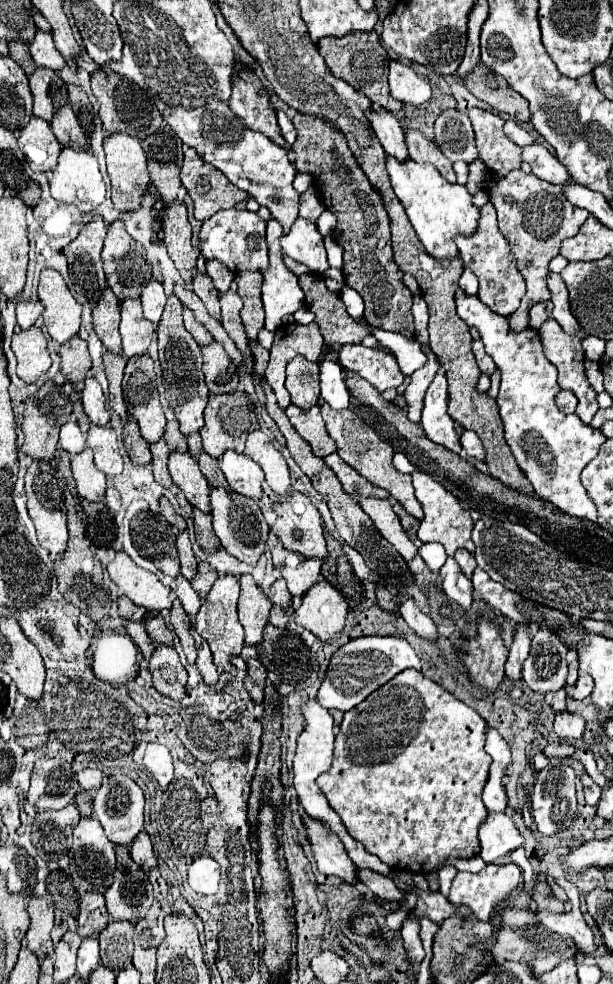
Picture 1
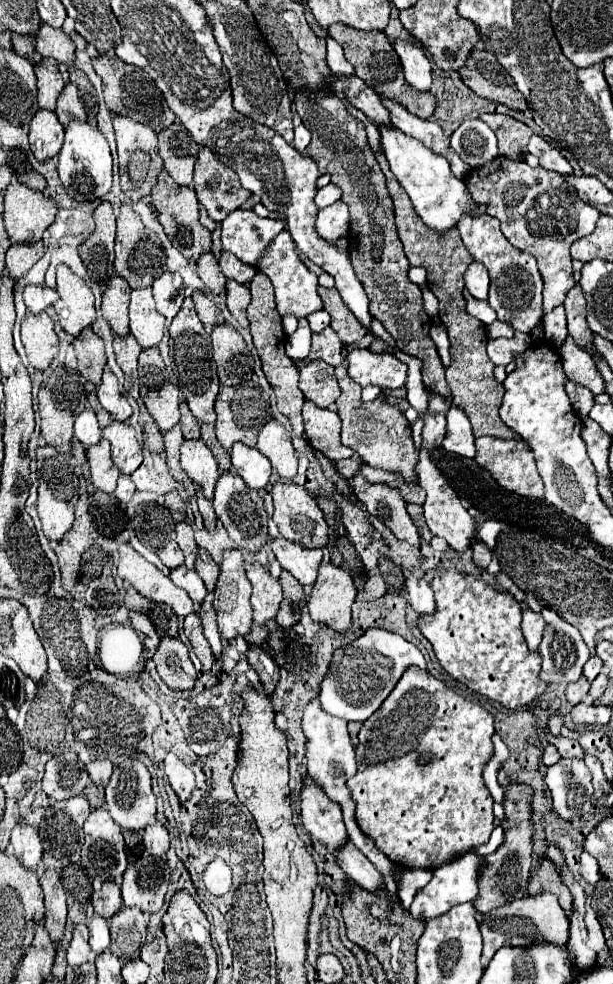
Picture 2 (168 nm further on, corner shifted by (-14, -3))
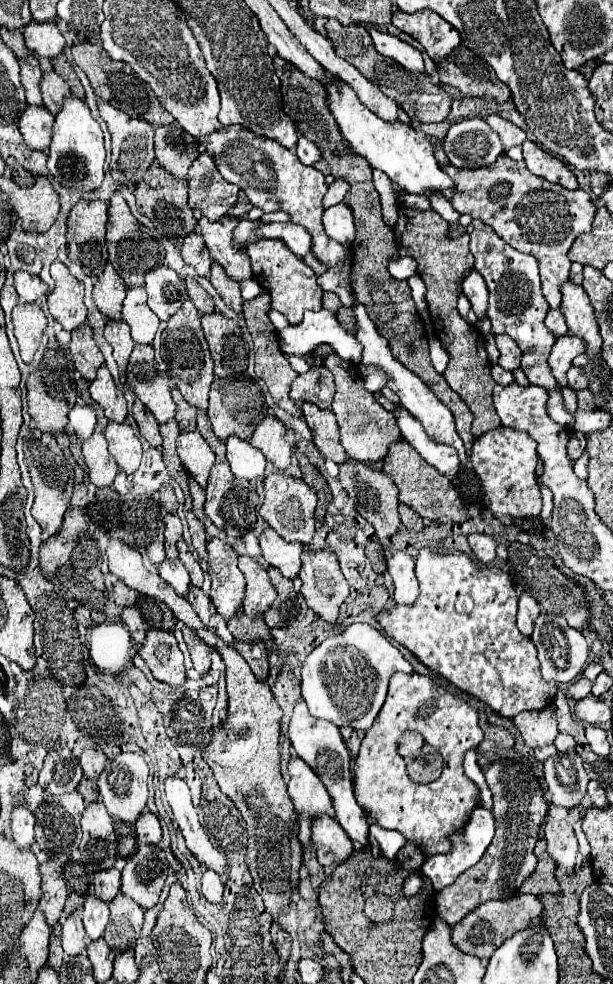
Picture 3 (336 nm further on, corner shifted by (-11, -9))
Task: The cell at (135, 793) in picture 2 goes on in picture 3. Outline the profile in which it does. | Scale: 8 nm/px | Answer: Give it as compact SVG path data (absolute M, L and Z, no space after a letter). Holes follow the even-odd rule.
M122 753L108 761L108 767L98 777L98 791L100 801L106 805L108 813L114 819L120 819L124 823L134 823L138 815L146 809L146 797L148 797L148 765L142 755L138 753Z

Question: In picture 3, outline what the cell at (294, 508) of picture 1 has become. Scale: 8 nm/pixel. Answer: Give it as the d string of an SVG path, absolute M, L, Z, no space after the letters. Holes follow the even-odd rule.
M282 471L266 475L264 479L264 503L260 505L260 515L268 521L272 529L278 531L278 535L286 541L298 541L298 543L312 543L316 519L314 519L314 507L316 507L316 493L304 483L304 479L290 477Z

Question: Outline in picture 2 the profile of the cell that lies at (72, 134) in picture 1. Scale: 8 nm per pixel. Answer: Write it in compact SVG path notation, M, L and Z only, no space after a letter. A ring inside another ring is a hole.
M67 83L65 85L65 91L63 95L57 99L57 109L55 109L59 121L63 125L67 125L67 121L71 121L71 117L79 117L79 119L87 119L87 113L85 113L85 107L83 103L79 101L79 95L77 95L77 87L73 83Z

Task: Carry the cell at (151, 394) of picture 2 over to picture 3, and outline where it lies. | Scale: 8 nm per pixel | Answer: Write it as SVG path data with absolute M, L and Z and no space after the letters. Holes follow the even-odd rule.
M134 345L126 367L126 383L154 413L158 423L166 423L174 417L176 403L170 397L168 375L158 371L152 345Z

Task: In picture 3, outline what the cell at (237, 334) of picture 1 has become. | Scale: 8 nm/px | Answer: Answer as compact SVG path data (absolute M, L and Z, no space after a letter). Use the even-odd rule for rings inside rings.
M212 263L212 267L210 267L210 283L220 293L220 297L224 299L224 303L228 307L232 307L236 313L242 313L240 285L234 279L228 279L226 271L218 263Z

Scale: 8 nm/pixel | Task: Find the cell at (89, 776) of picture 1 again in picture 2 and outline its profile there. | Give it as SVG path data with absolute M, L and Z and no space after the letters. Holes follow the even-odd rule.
M93 761L87 767L87 771L95 785L105 785L111 779L111 763L109 761Z

